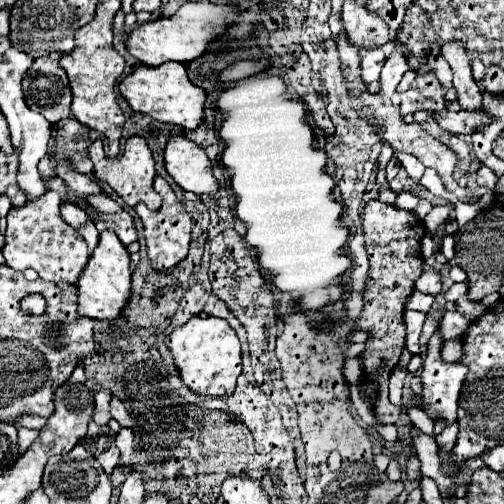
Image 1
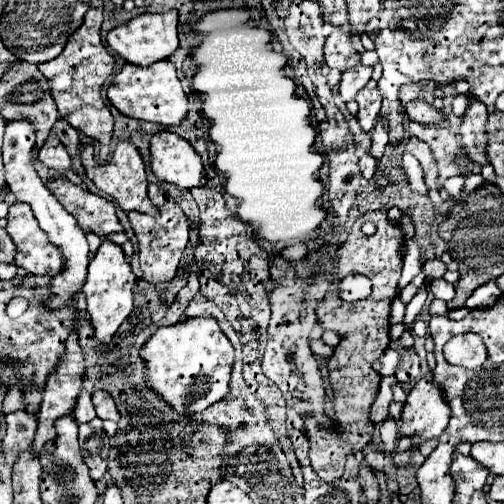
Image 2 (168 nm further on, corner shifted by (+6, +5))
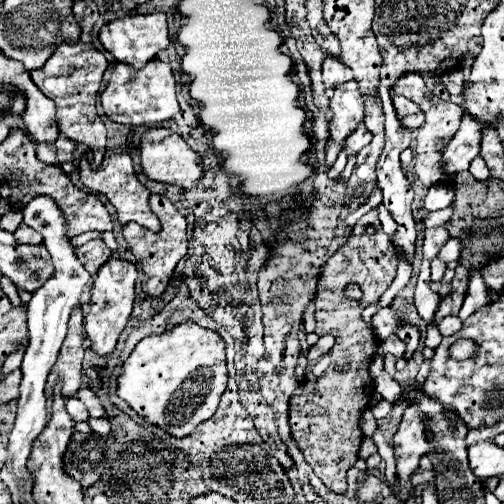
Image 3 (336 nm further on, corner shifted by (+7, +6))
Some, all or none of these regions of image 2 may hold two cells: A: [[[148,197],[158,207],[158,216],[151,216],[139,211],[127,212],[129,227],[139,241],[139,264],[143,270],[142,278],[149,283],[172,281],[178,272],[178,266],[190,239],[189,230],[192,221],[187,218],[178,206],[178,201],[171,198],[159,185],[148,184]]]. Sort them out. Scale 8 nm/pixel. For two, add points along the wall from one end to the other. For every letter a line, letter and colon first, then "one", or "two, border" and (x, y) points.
A: one

